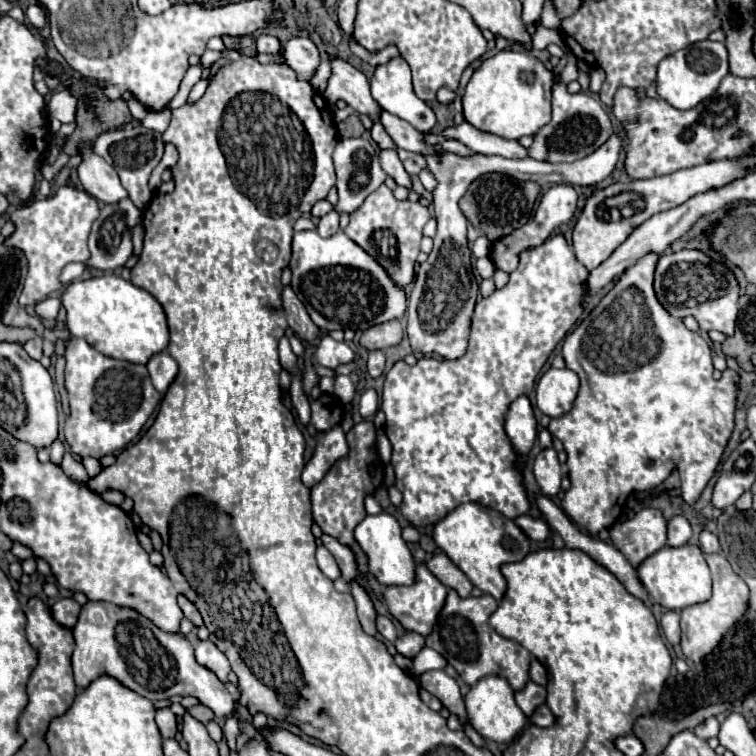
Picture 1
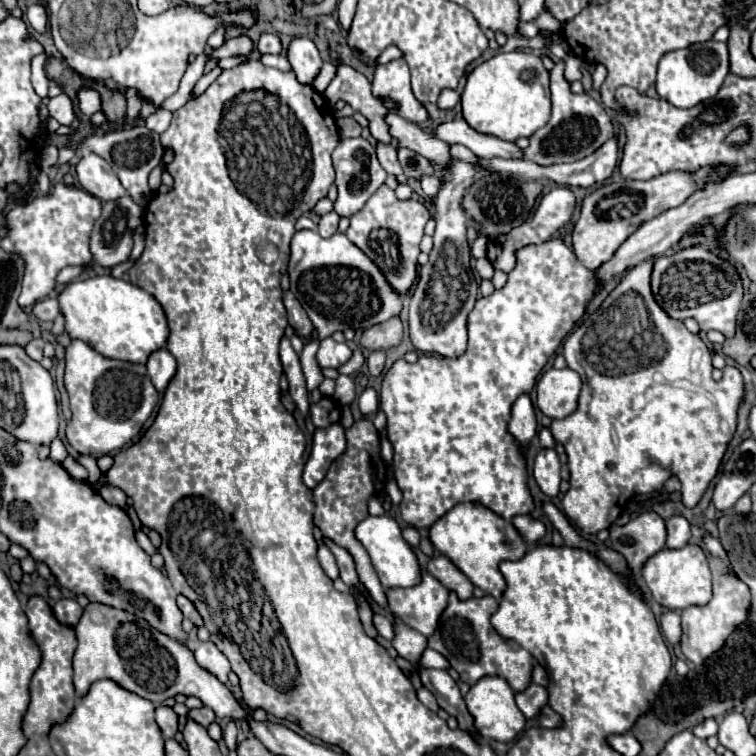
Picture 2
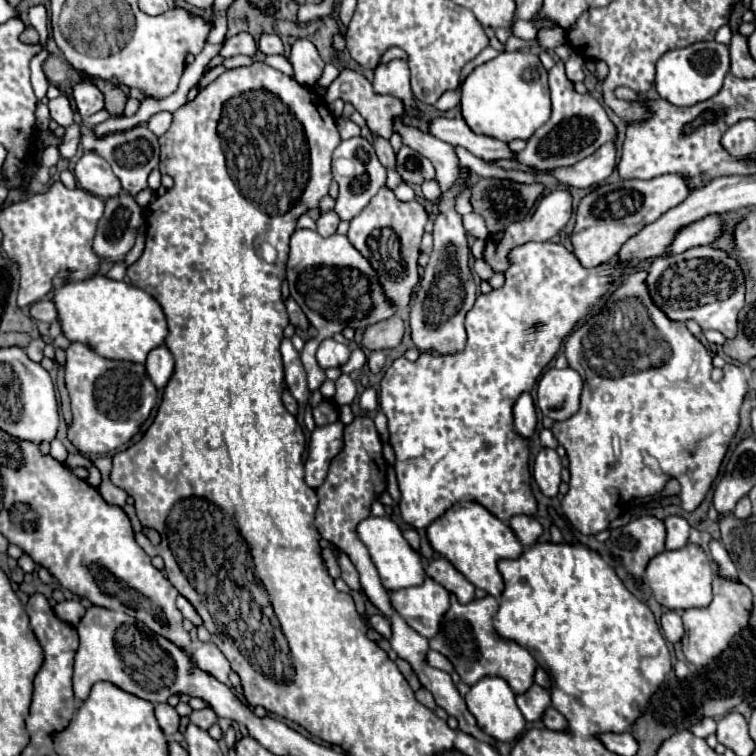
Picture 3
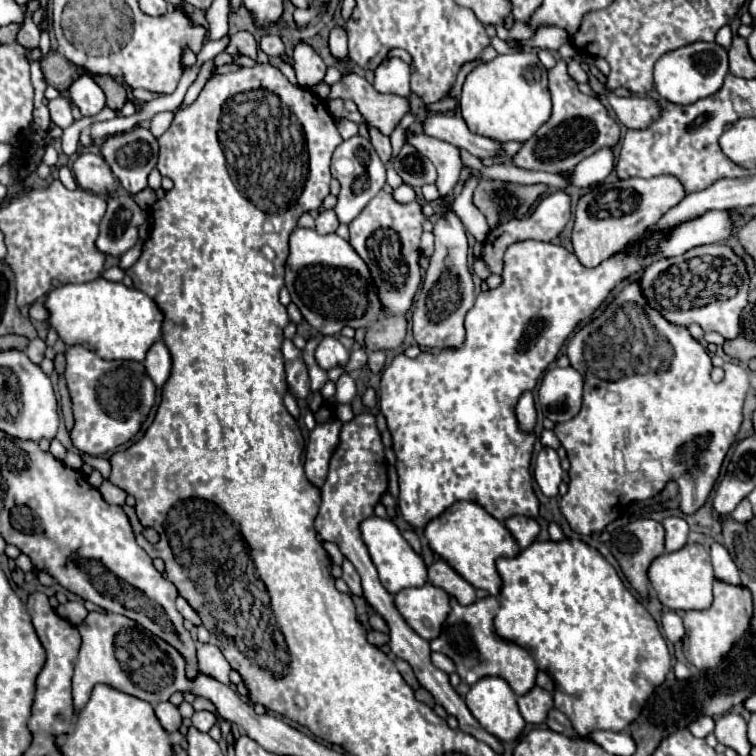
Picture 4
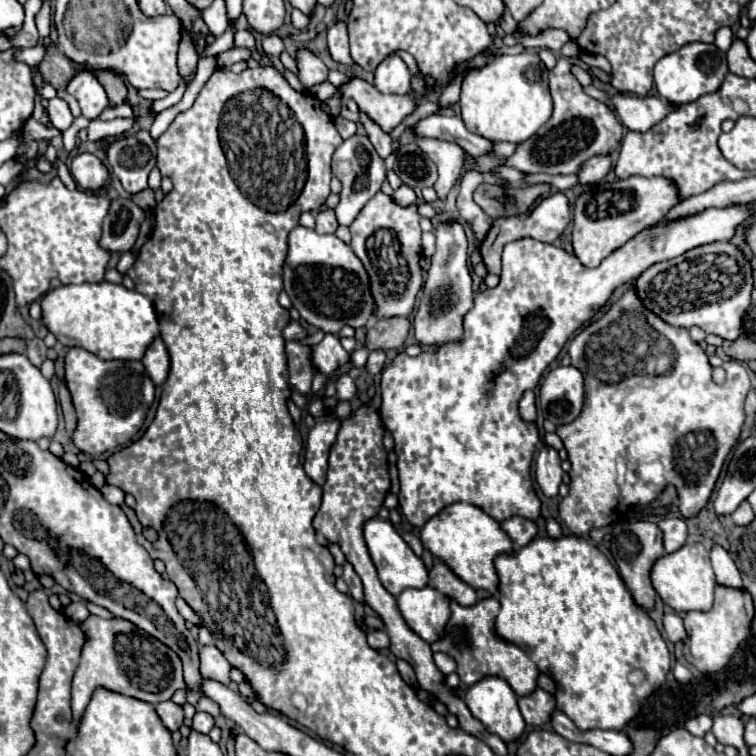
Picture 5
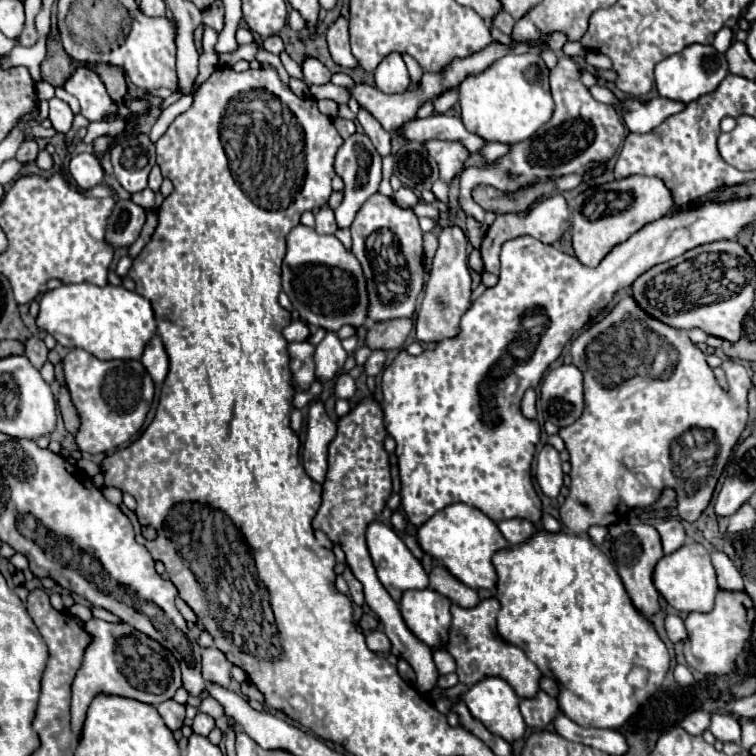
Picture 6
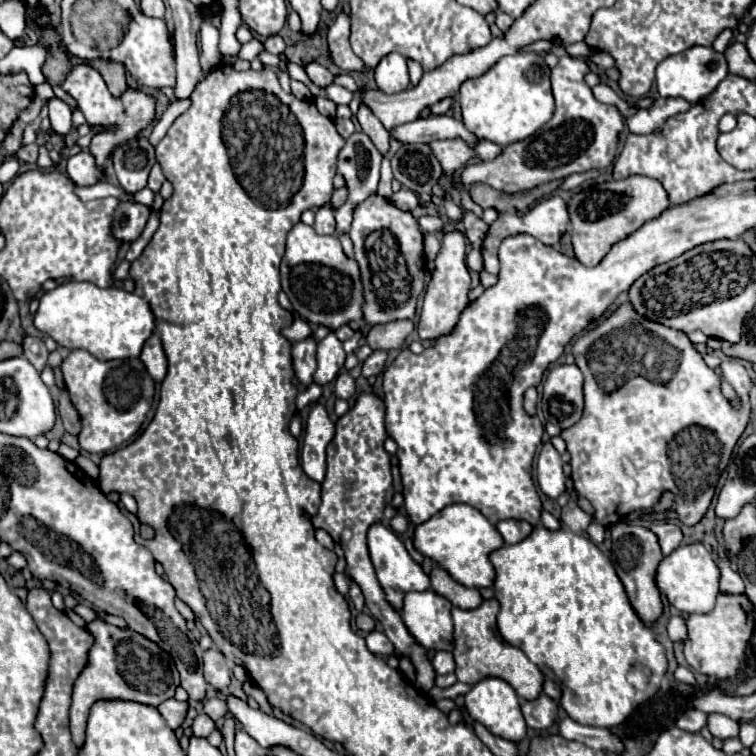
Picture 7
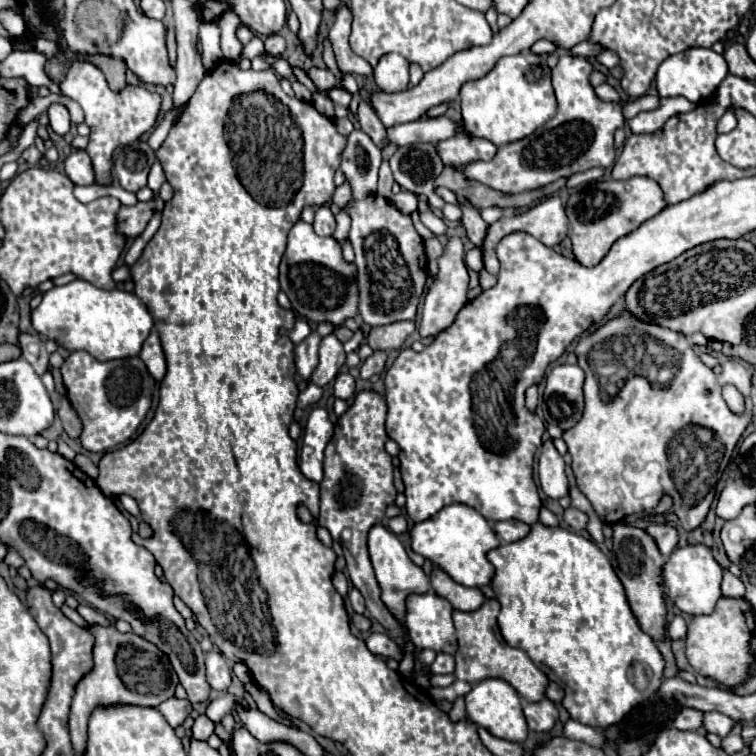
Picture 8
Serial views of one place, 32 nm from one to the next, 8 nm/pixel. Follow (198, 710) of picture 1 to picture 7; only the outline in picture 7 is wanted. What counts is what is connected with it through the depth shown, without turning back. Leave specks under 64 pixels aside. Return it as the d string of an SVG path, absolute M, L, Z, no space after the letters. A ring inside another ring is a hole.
M198 714L198 716L194 718L194 724L192 724L194 736L198 736L198 738L208 738L214 728L216 728L216 726L214 726L214 720L208 718L206 714Z

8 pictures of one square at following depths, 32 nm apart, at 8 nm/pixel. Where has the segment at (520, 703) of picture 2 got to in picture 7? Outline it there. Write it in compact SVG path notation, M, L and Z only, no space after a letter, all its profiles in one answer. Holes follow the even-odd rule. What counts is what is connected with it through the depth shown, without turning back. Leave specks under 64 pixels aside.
M540 694L540 698L522 704L521 710L527 726L536 731L550 728L558 718L558 706L546 694Z

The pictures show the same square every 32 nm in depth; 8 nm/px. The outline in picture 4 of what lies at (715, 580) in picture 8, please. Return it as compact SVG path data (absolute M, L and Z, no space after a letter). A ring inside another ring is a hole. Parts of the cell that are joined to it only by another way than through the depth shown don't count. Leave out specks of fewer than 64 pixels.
M686 544L676 552L658 556L648 570L648 578L660 602L670 610L706 610L712 604L712 584L716 578L710 564L710 554L702 544Z

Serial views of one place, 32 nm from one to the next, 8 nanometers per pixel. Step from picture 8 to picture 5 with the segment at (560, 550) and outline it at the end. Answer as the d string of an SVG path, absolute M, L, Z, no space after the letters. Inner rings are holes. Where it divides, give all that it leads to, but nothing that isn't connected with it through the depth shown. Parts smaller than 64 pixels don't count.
M546 536L534 538L510 554L498 554L494 566L500 578L498 600L502 606L496 618L498 636L506 642L520 644L540 672L548 672L554 678L558 686L556 706L578 728L622 730L652 694L650 684L664 682L670 670L670 654L656 624L646 610L636 606L610 560L580 536ZM634 670L642 670L642 678L636 684L630 680Z

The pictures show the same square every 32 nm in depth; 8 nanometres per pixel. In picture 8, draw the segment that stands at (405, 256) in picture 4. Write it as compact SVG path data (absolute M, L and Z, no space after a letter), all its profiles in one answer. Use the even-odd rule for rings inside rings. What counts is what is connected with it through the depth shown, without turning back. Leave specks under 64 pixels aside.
M370 194L364 200L350 200L344 208L350 208L350 244L356 252L360 290L358 312L364 324L384 326L400 320L414 320L428 274L424 240L416 232L412 218L378 194Z

